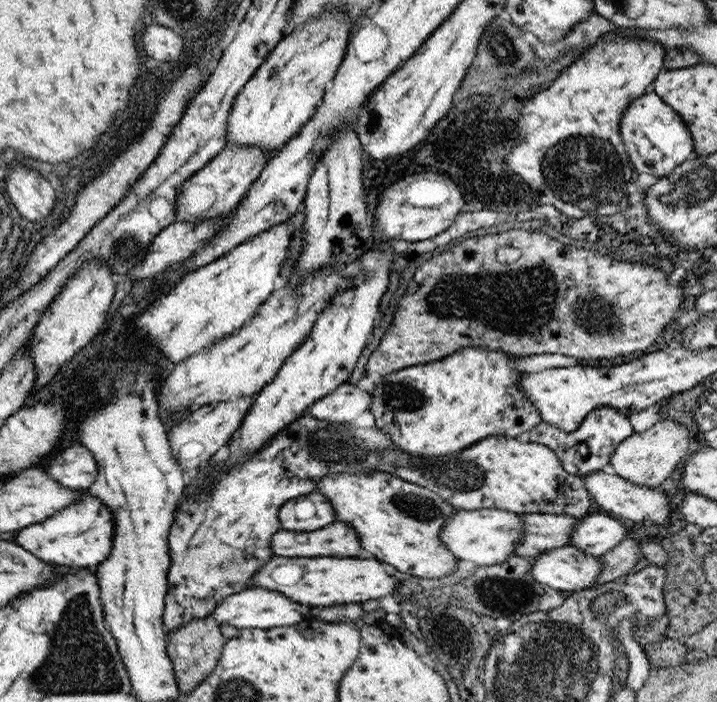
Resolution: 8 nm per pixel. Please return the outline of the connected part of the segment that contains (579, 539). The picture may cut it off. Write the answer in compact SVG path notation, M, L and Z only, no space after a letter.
M606 512L588 514L574 525L569 544L586 555L601 558L626 538L627 530Z

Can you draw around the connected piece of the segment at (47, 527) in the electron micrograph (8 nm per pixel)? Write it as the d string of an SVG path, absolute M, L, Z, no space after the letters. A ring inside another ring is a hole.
M82 496L75 504L70 504L39 524L26 526L16 534L15 542L21 548L28 550L33 556L40 558L46 564L52 564L59 569L75 569L77 567L95 568L100 562L107 560L112 553L114 540L114 524L112 510L96 496Z

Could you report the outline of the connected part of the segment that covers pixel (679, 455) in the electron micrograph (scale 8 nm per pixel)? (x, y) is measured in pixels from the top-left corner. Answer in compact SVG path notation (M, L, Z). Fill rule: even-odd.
M662 420L656 422L652 427L644 432L634 432L632 436L624 439L614 451L614 455L610 457L610 466L614 468L614 472L634 485L647 488L661 488L663 485L670 483L670 474L677 470L678 463L686 459L686 453L689 452L690 437L689 429L683 422L674 422L674 420Z

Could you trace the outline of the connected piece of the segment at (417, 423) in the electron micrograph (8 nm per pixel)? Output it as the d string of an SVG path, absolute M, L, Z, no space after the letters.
M460 348L450 356L426 364L404 367L383 376L372 390L369 412L375 418L375 426L390 436L392 444L412 456L444 456L456 454L490 436L502 434L515 438L522 432L532 430L542 422L540 412L528 402L524 392L518 388L522 375L515 367L515 358L508 352L484 350L484 348Z

